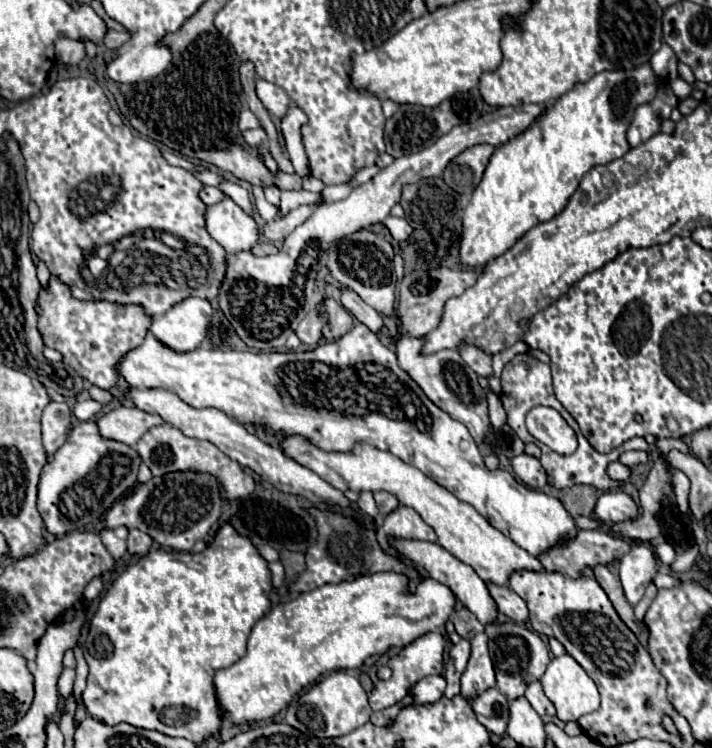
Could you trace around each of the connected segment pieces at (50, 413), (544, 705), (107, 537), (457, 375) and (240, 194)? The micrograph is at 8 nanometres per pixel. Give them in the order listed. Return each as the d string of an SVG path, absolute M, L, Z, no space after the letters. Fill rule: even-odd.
M50 402L42 414L42 438L48 458L64 444L72 424L72 410L66 402Z
M540 682L528 684L528 688L526 688L526 700L532 704L532 708L534 708L540 716L550 716L552 720L556 720L554 704L546 698L546 694L544 694Z
M124 526L112 528L112 530L102 528L102 532L100 532L100 538L102 538L106 550L108 550L108 552L112 554L112 558L116 558L116 560L126 554L126 536L124 536L122 532L126 532Z
M402 338L396 346L400 368L410 374L410 378L424 390L424 394L440 410L450 414L454 420L462 422L470 430L476 444L480 444L484 440L484 436L490 432L490 418L488 418L486 392L478 384L478 376L472 370L468 370L466 362L460 358L460 354L456 350L448 350L448 354L422 356L420 348L422 348L420 338Z
M226 182L226 184L222 184L222 186L218 186L222 192L226 192L246 214L254 214L254 204L250 202L250 196L248 196L248 192L242 188L242 186L238 186L238 184L234 184L234 182Z

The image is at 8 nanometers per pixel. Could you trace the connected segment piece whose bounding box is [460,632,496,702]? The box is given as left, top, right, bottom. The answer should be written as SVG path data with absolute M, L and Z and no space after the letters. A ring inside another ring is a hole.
M484 632L476 634L472 638L472 656L470 656L470 662L468 662L460 682L462 682L460 694L468 702L472 698L476 698L478 694L482 694L484 690L496 686L492 658L488 654L488 636Z

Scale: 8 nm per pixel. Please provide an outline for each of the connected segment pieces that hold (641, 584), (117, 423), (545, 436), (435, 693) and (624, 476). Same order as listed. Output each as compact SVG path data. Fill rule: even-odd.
M634 544L632 550L620 560L620 580L624 586L624 594L632 606L640 602L646 586L652 582L654 574L658 574L658 558L652 548L644 544Z
M118 406L96 420L102 438L124 442L128 446L134 446L144 436L144 432L148 432L152 426L158 424L162 424L160 416L142 412L134 406L132 408Z
M534 406L528 414L528 432L552 448L558 454L572 454L578 446L574 430L568 426L568 422L548 406Z
M428 676L428 678L422 678L420 682L416 682L410 688L410 694L414 696L416 704L430 704L430 702L436 702L442 698L444 688L446 688L446 682L442 676Z
M612 462L610 466L608 466L608 474L614 478L614 480L628 480L630 478L630 468L628 466L624 466L624 464L620 464L620 462Z

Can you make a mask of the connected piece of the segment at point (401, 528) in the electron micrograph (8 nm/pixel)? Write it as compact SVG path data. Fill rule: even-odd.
M398 506L394 512L390 512L382 526L378 526L376 540L380 542L380 548L384 552L390 552L388 536L396 538L410 538L410 540L428 540L436 542L436 532L416 514L416 510L408 506Z

